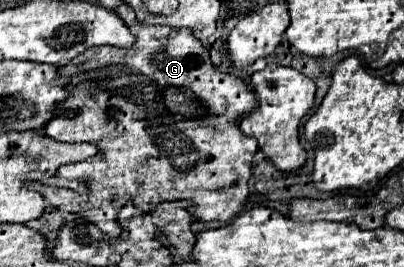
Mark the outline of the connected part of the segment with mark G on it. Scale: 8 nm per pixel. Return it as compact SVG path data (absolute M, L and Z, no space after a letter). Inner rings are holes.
M138 24L136 36L146 38L146 46L136 44L128 50L120 50L122 58L118 62L108 62L102 68L98 68L94 62L80 66L68 64L62 68L62 76L74 76L74 86L70 86L66 108L74 108L78 114L74 118L58 116L44 126L44 134L54 140L90 142L100 146L100 152L104 152L104 156L92 156L84 162L62 166L58 170L58 176L62 178L84 178L88 182L88 194L44 186L38 182L28 184L28 188L42 192L48 204L58 210L84 216L112 238L118 238L122 232L118 212L126 202L132 202L142 212L154 212L154 208L162 202L190 200L192 208L198 212L192 214L192 218L204 222L230 220L242 210L248 198L248 180L252 176L254 154L258 152L258 142L244 136L238 126L238 120L244 114L250 114L256 106L252 90L238 76L220 72L216 66L212 66L208 48L204 48L188 28ZM92 190L102 190L100 208L90 208L90 202L94 204L94 200L90 200Z

